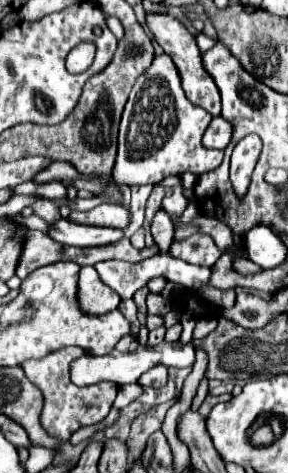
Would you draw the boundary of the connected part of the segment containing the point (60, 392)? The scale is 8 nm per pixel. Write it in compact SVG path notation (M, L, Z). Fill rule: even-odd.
M64 347L54 353L48 353L42 359L28 359L20 365L24 369L26 377L44 395L44 407L40 413L40 423L42 423L44 431L48 435L56 435L60 441L68 441L70 435L84 425L102 421L108 415L108 411L116 399L116 393L118 393L118 387L110 381L102 381L102 383L88 385L88 387L78 387L70 381L70 363L84 355L90 355L90 353L82 347Z

